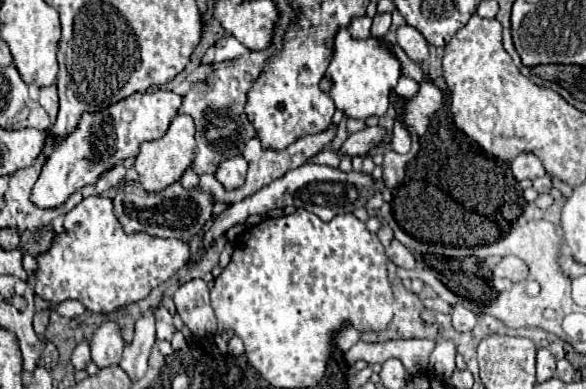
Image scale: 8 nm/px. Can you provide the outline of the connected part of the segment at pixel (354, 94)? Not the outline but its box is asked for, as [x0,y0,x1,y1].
[327,28,401,118]

